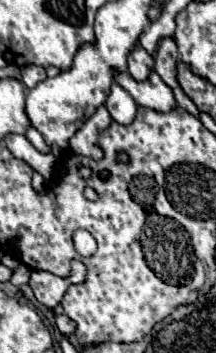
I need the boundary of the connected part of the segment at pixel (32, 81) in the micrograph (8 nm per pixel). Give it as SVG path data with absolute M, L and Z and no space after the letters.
M24 66L22 68L22 82L28 88L34 88L38 82L42 82L46 78L46 72L42 66Z

